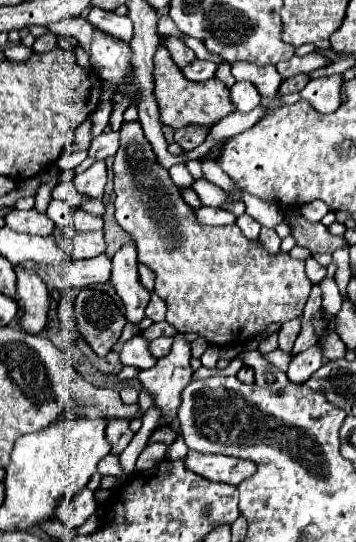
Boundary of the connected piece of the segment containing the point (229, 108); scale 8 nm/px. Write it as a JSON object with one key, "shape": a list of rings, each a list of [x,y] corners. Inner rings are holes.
{"shape":[[[160,46],[154,56],[154,84],[156,84],[154,94],[160,104],[160,120],[162,124],[174,130],[186,128],[192,124],[198,124],[210,130],[216,122],[220,122],[224,116],[236,110],[234,104],[230,104],[230,90],[226,84],[222,84],[220,80],[206,80],[202,84],[186,80],[180,68],[172,62],[170,52],[164,46]]]}

